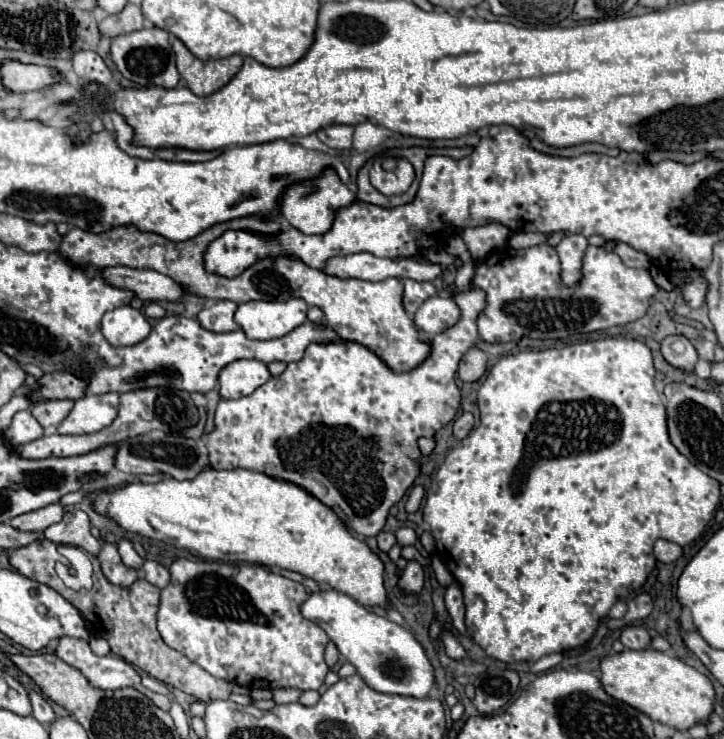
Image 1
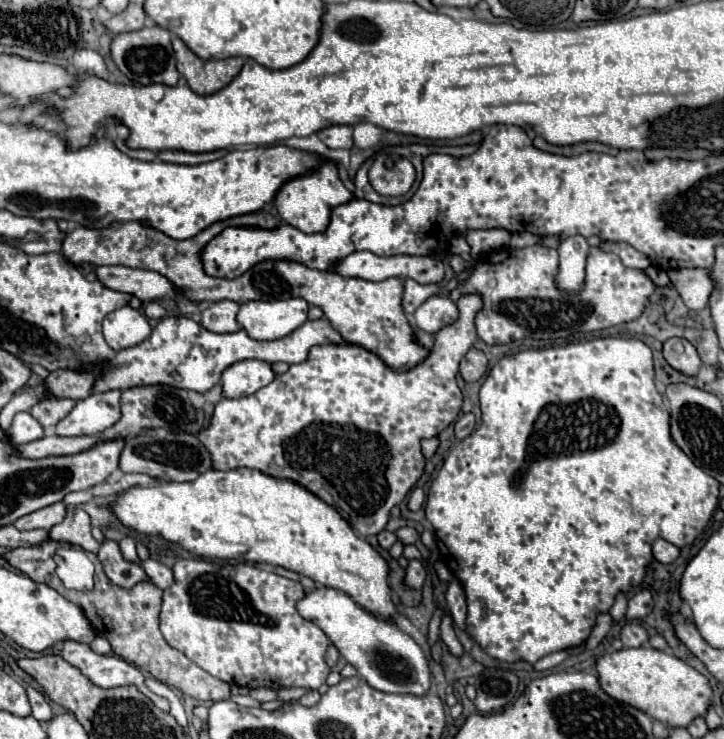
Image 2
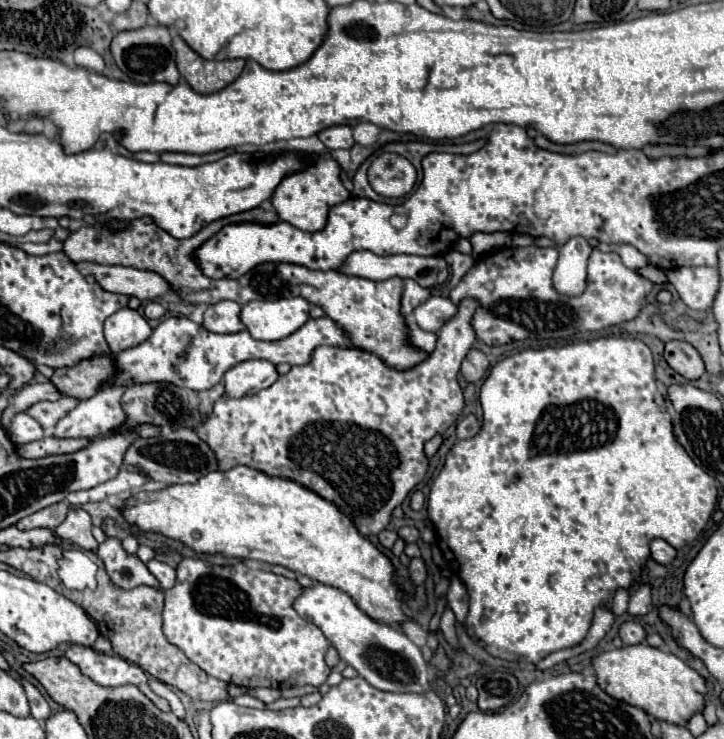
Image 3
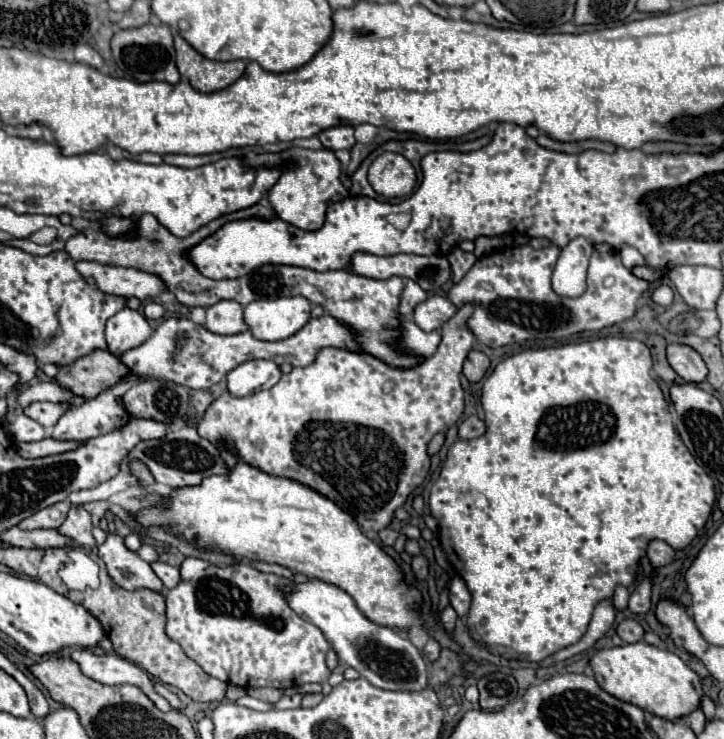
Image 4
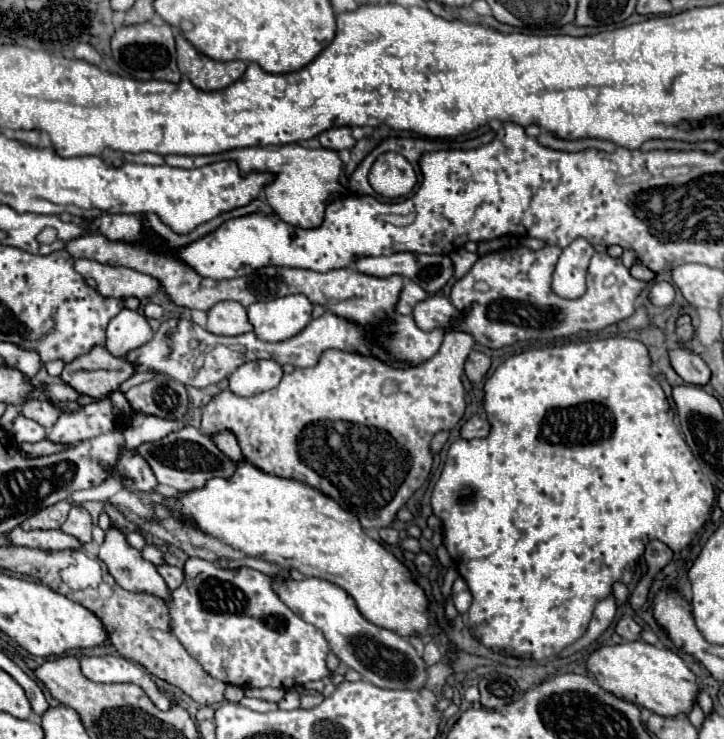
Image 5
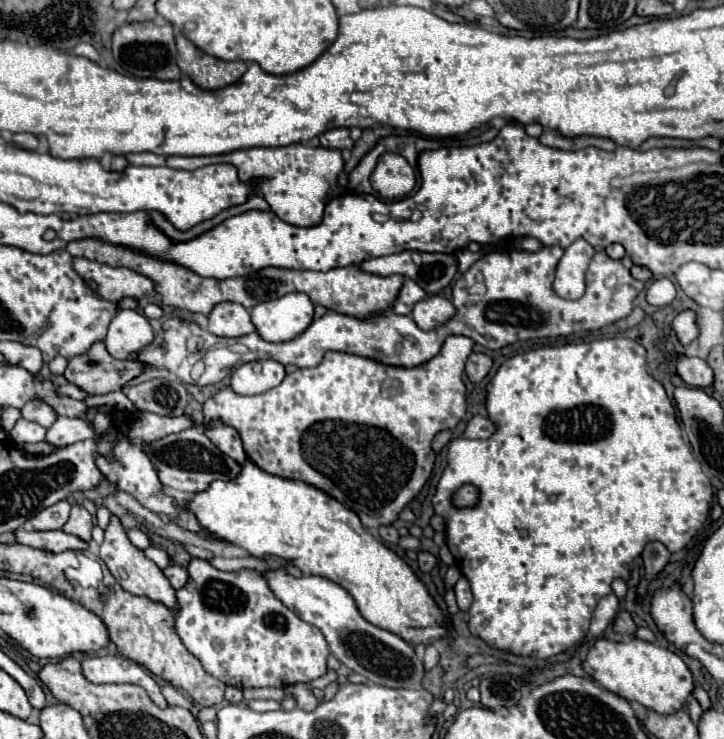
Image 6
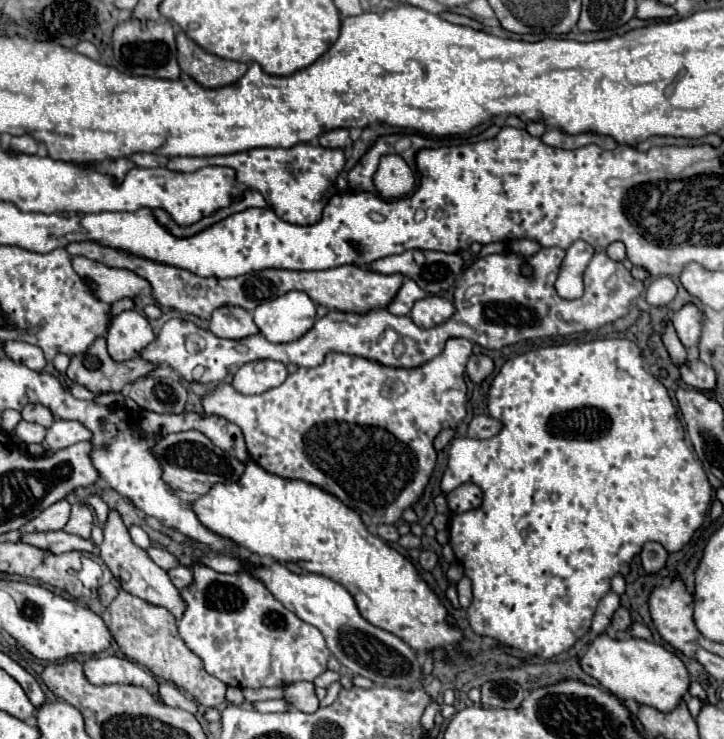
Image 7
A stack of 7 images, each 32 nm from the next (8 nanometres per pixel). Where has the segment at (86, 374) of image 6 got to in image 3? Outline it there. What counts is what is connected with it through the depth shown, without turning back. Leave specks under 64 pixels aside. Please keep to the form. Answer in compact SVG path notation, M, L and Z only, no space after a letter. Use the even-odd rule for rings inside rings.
M96 356L90 360L82 360L72 368L54 370L50 382L64 396L72 396L78 400L86 400L94 396L102 382L114 376L114 362L110 356Z

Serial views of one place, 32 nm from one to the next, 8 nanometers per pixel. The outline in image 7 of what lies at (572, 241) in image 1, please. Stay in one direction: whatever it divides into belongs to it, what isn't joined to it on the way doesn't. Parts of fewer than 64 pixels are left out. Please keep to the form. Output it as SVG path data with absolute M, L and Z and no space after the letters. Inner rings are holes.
M576 240L566 250L566 256L562 260L562 266L560 266L560 272L554 284L556 292L562 298L574 300L582 296L584 292L583 274L592 256L594 256L594 248L584 240Z

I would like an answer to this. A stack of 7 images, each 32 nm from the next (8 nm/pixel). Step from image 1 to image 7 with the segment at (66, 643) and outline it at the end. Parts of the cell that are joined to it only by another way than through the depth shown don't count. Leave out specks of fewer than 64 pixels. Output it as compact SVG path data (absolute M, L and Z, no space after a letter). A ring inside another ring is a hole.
M104 656L104 658L90 658L84 662L84 674L92 684L136 684L146 688L160 704L162 698L158 694L158 682L152 674L148 674L142 666L136 662L130 662L126 658L116 656Z

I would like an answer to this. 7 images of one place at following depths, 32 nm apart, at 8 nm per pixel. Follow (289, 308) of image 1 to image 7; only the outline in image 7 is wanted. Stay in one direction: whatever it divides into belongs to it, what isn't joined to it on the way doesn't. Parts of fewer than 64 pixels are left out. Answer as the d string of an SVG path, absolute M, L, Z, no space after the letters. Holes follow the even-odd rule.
M298 290L264 302L252 312L260 334L272 342L292 342L304 336L316 322L316 304Z

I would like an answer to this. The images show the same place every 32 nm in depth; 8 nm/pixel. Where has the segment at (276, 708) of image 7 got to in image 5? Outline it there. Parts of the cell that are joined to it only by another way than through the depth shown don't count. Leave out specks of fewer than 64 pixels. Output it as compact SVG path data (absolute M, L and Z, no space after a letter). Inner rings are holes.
M246 696L240 700L240 704L250 708L250 710L256 710L256 712L270 712L270 710L278 708L274 702L266 702L266 700L258 700L258 698L246 698Z

